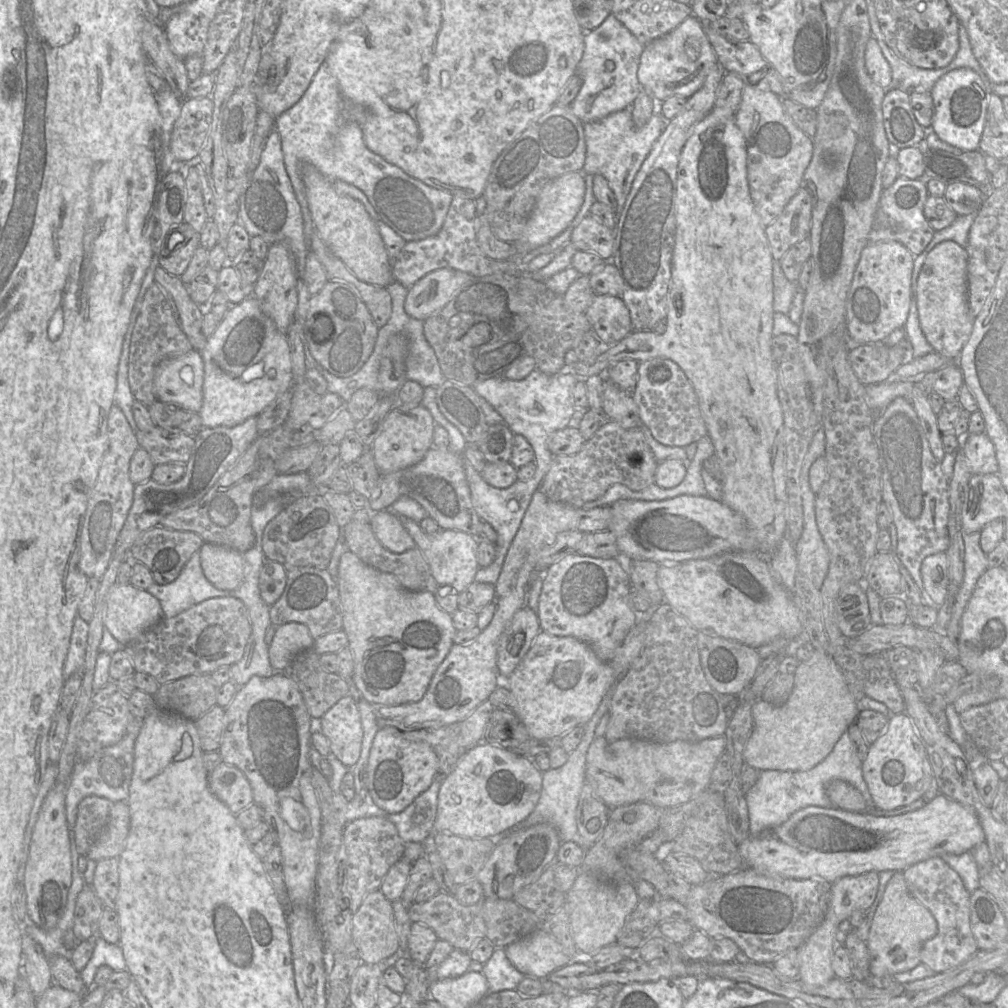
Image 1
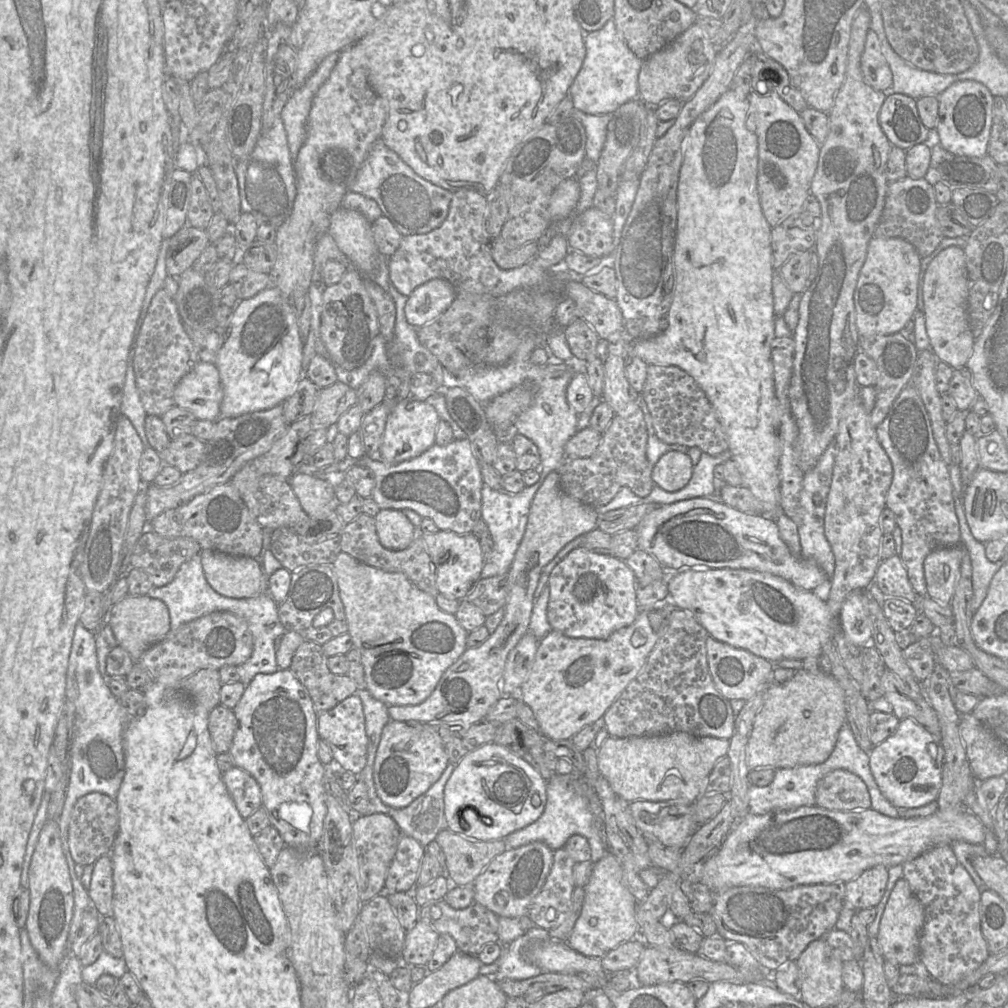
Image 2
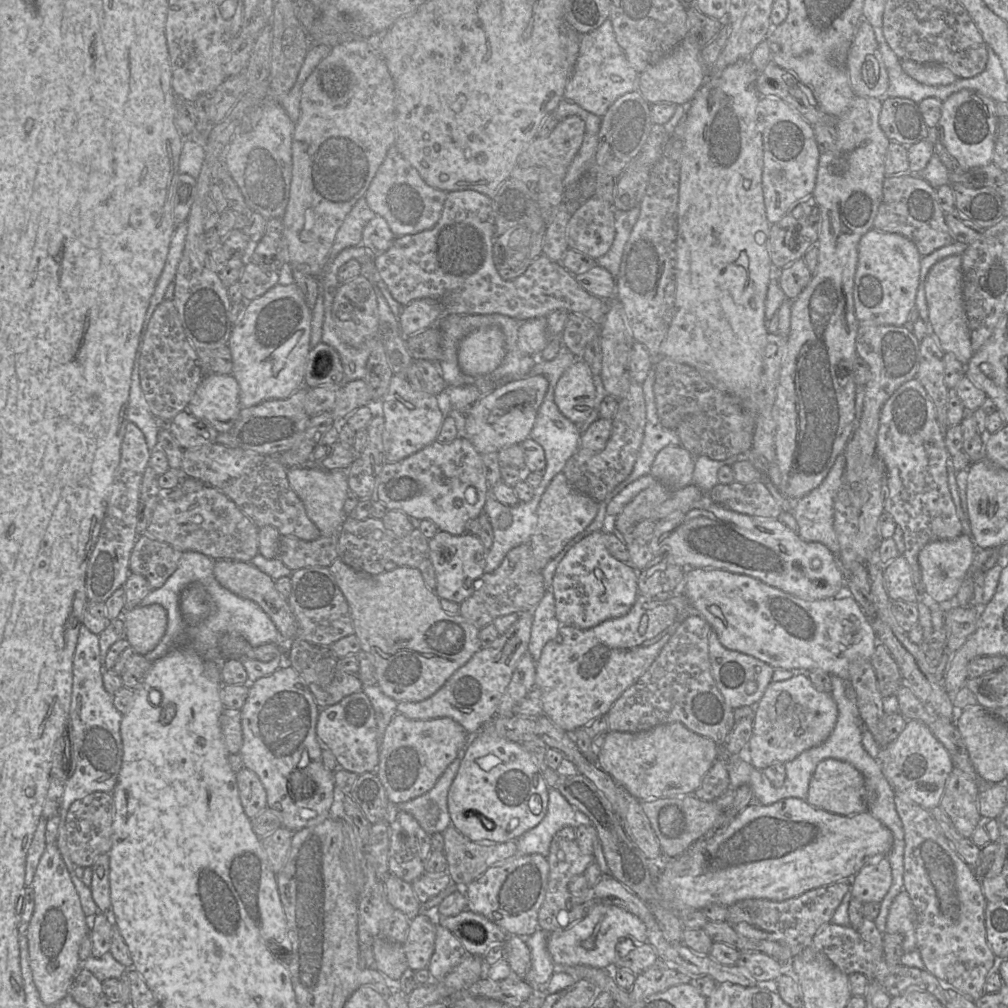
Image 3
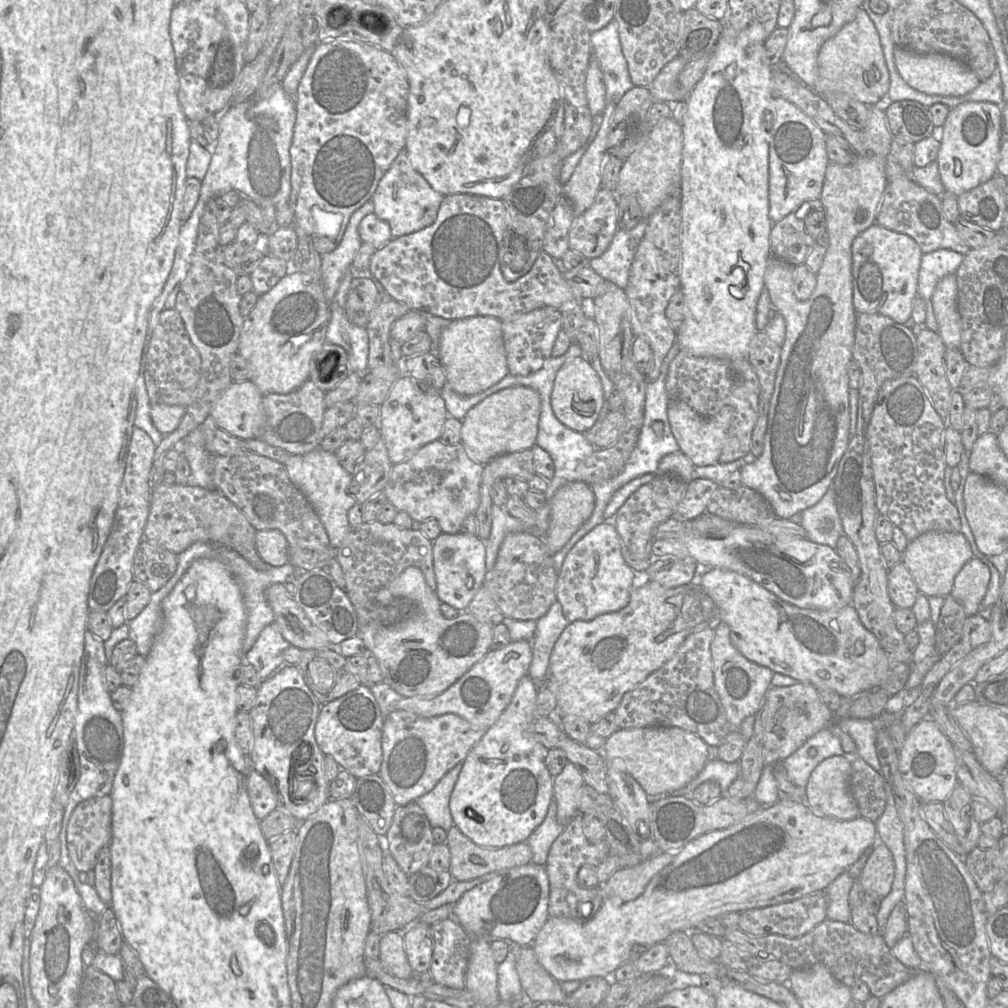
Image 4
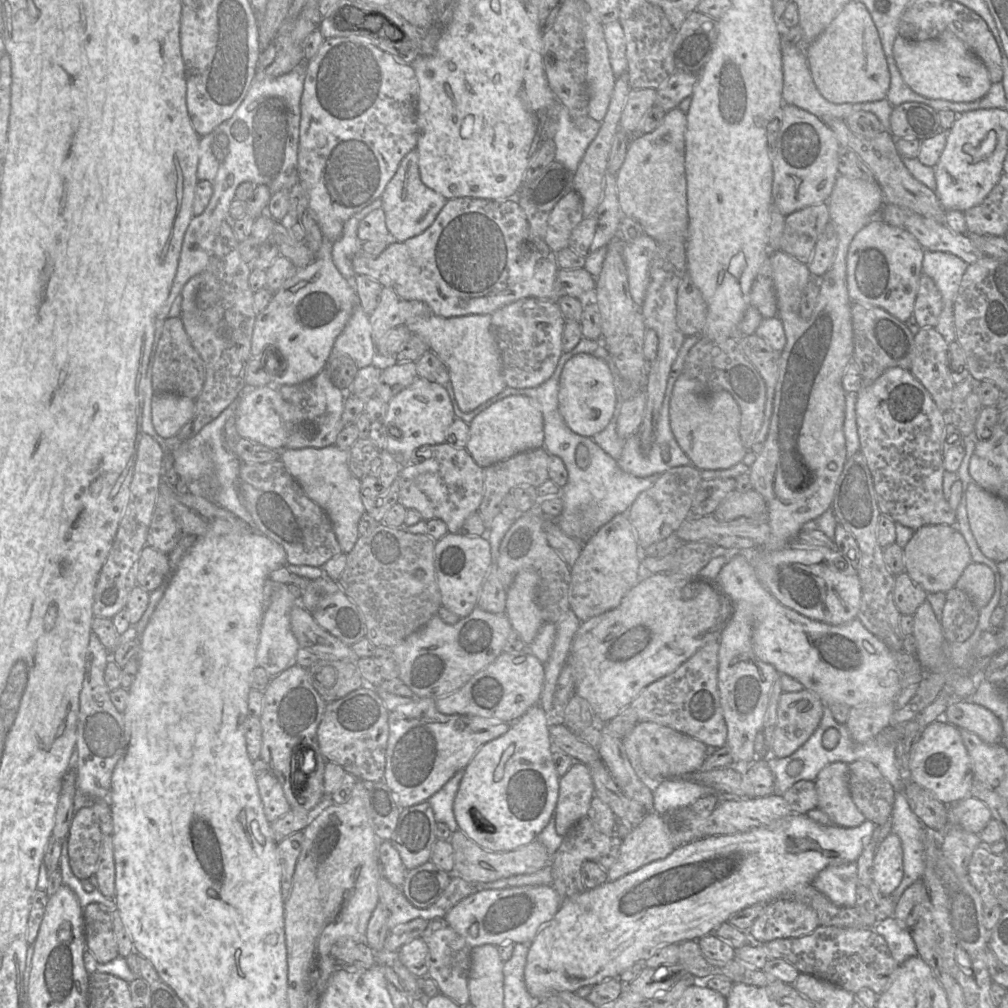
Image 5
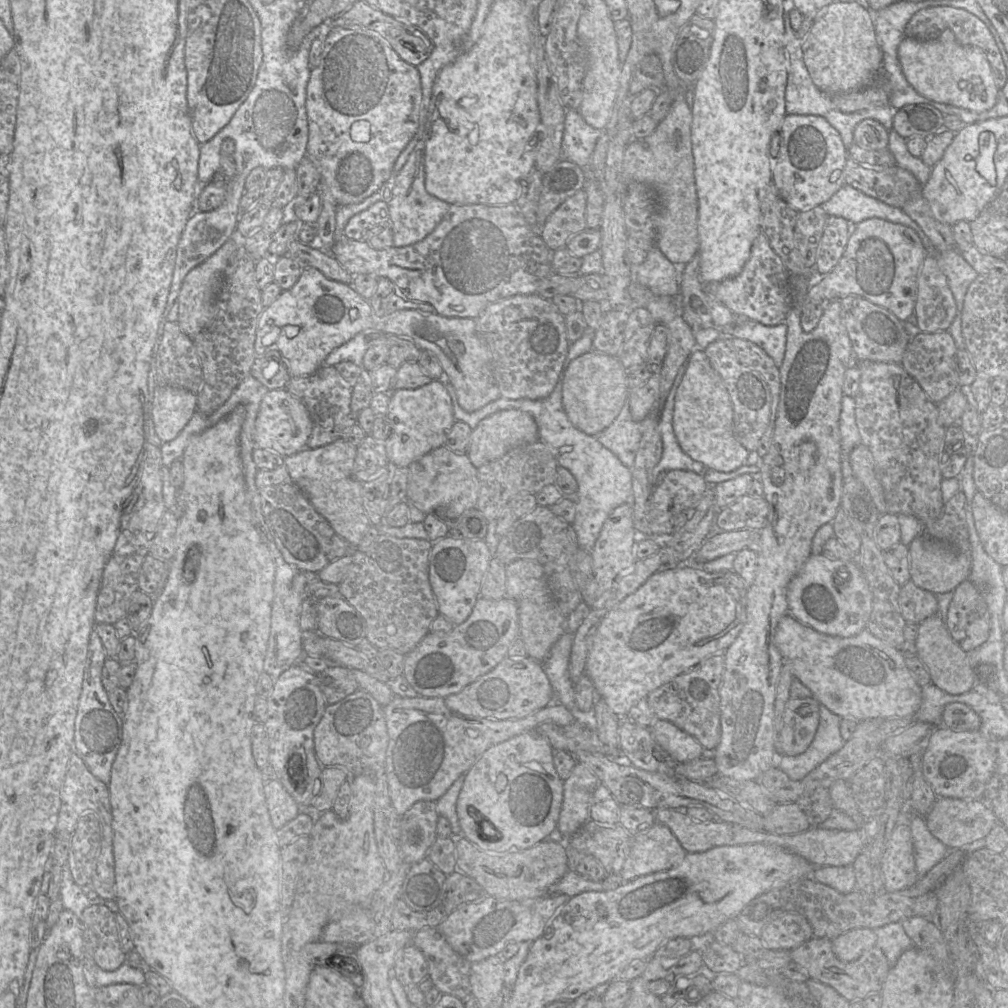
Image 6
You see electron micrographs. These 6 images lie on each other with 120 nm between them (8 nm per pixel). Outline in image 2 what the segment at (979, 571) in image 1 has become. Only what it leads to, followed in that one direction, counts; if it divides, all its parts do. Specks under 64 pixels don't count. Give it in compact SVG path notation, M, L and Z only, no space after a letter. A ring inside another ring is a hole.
M960 499L954 504L955 514L959 523L961 545L969 553L972 567L972 611L976 611L986 597L993 575L1004 562L991 562L985 555L985 543L975 539L967 524Z

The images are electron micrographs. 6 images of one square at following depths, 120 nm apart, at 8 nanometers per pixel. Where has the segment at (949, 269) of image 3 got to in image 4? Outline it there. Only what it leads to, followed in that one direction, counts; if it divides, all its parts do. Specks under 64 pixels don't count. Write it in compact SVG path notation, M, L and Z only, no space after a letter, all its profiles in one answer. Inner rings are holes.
M956 274L946 275L937 283L931 304L938 324L938 334L944 345L948 349L960 349L961 319Z

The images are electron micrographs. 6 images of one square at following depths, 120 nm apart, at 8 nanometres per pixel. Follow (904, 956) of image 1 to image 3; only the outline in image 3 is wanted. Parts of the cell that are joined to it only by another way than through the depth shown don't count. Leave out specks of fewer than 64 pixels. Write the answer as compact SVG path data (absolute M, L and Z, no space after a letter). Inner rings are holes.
M904 889L894 898L890 906L885 932L900 934L903 937L902 950L904 953L916 949L914 908Z

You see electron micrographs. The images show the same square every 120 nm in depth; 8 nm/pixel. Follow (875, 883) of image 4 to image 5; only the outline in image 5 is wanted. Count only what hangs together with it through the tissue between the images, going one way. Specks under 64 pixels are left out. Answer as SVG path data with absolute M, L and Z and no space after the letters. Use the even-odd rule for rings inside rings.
M890 833L877 847L872 880L884 896L890 896L903 879L903 850L899 837Z

